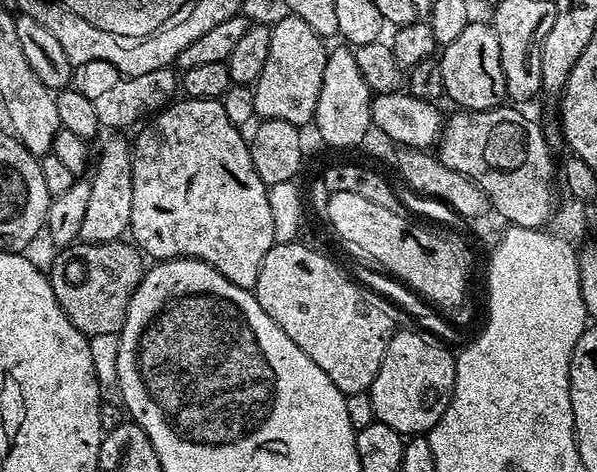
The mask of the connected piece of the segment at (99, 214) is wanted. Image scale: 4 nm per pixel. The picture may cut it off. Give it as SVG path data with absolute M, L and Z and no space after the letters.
M114 134L111 140L106 140L102 144L102 154L97 155L96 163L93 165L92 173L89 177L90 193L88 194L88 207L84 214L84 223L80 226L78 240L87 244L107 244L113 240L122 240L127 235L130 219L132 218L132 155L131 141L121 140L121 135Z

